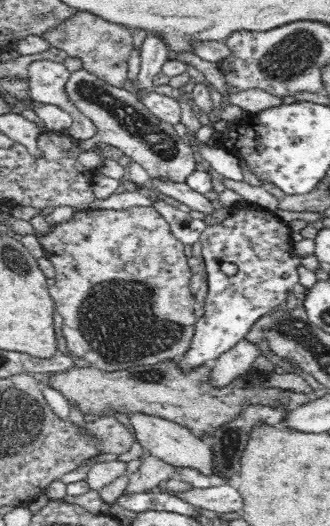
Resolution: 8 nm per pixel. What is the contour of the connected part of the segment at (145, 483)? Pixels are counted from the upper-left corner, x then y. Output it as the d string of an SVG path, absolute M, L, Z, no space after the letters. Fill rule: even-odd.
M143 450L139 458L138 471L130 475L130 482L125 493L145 493L174 478L173 466L155 458L155 455Z

